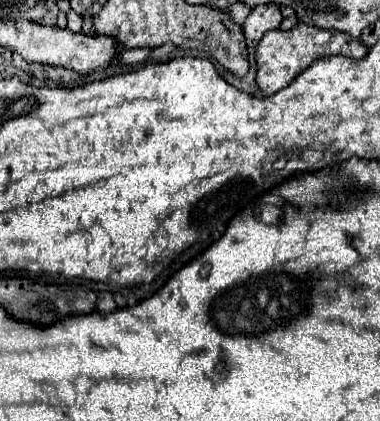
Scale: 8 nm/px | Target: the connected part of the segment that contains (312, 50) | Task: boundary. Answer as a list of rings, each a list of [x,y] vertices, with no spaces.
[[[298,22],[290,30],[270,30],[256,46],[256,84],[264,92],[264,96],[270,96],[282,88],[286,88],[302,70],[306,70],[314,60],[324,56],[350,56],[350,36],[342,34],[338,30],[322,30],[316,26],[306,26],[304,22]]]

